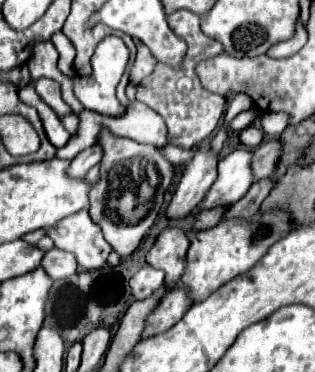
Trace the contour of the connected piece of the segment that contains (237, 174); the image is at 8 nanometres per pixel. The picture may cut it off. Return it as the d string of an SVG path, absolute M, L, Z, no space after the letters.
M234 150L224 156L218 164L218 180L212 184L200 208L214 208L222 204L232 206L236 200L240 200L254 182L250 164L252 152L248 150Z

